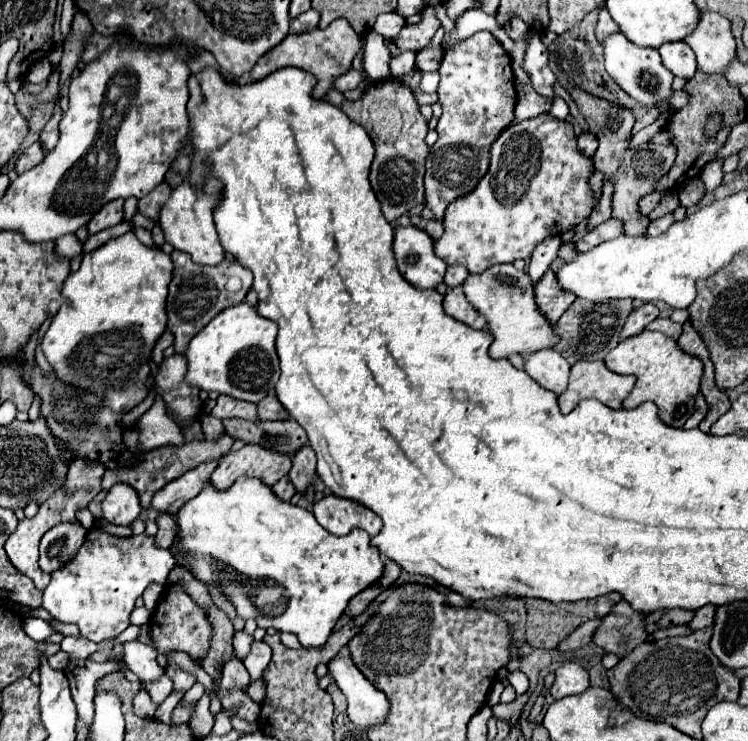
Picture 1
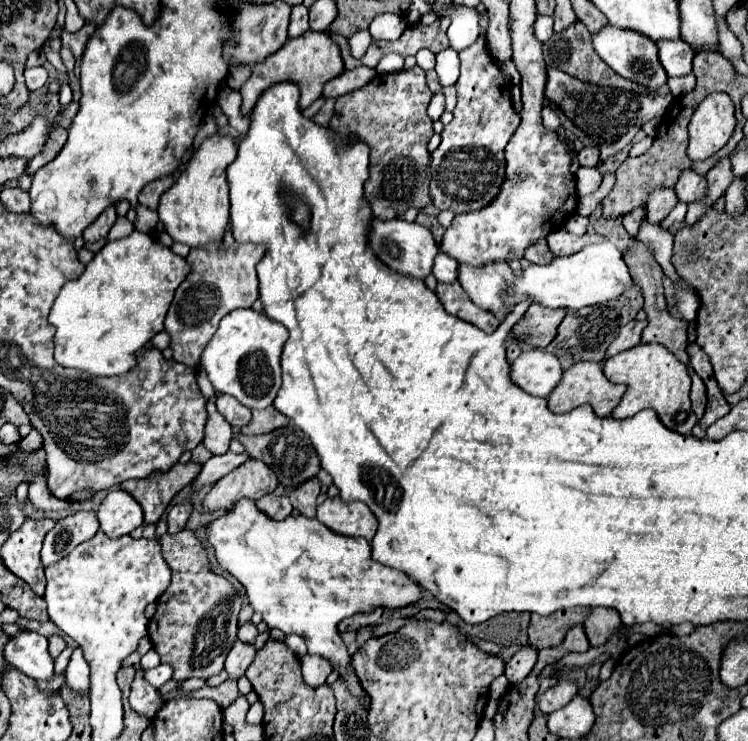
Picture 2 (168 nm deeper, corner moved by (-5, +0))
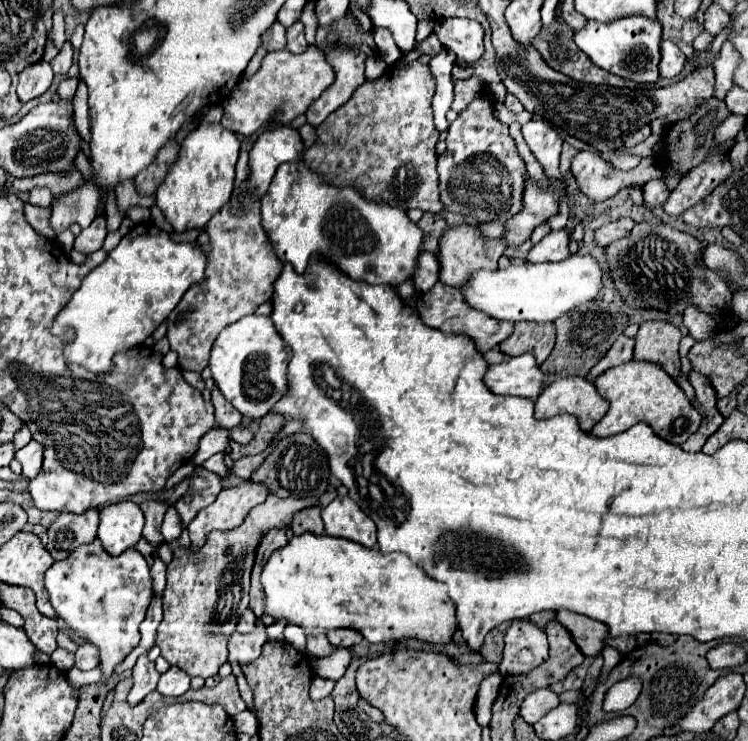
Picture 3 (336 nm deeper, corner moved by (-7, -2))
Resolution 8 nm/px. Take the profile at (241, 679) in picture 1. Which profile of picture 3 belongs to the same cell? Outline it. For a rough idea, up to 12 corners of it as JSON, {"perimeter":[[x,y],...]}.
{"perimeter":[[265,630],[235,632],[229,662],[247,664],[259,658]]}

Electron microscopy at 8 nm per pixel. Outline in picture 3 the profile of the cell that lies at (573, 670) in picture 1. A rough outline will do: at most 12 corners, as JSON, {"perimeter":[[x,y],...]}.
{"perimeter":[[539,688],[523,700],[521,716],[529,724],[553,710],[559,696]]}

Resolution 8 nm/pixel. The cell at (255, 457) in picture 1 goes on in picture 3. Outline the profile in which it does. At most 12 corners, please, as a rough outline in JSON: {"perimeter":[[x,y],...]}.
{"perimeter":[[263,482],[223,488],[187,526],[197,550],[211,530],[231,530],[269,496]]}

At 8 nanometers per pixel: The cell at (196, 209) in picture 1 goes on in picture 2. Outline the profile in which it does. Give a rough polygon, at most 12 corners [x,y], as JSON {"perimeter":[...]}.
{"perimeter":[[213,134],[163,192],[175,242],[221,242],[237,142]]}

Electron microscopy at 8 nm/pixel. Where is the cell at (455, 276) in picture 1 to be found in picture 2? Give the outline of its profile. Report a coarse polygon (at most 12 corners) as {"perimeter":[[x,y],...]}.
{"perimeter":[[439,252],[433,264],[437,282],[457,280],[457,260]]}

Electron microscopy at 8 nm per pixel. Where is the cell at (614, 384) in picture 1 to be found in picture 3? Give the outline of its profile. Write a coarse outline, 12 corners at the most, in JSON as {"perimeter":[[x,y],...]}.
{"perimeter":[[567,376],[535,402],[537,418],[573,414],[591,430],[609,410],[593,382]]}

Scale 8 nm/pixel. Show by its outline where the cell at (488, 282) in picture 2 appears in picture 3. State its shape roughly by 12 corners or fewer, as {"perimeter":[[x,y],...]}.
{"perimeter":[[447,228],[441,282],[463,288],[475,270],[495,270],[507,244],[475,228]]}

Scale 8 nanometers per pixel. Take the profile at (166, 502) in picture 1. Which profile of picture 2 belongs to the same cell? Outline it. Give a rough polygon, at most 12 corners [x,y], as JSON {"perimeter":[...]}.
{"perimeter":[[247,454],[213,456],[201,468],[195,486],[215,484],[247,460]]}

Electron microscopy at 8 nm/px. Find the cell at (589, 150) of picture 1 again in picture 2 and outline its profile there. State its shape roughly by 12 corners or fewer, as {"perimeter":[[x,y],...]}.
{"perimeter":[[587,146],[579,152],[581,166],[599,162],[599,148]]}

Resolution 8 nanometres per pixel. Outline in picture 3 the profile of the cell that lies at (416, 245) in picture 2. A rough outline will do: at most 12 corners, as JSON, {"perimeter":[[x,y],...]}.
{"perimeter":[[303,162],[261,198],[277,256],[355,280],[415,276],[423,230]]}

